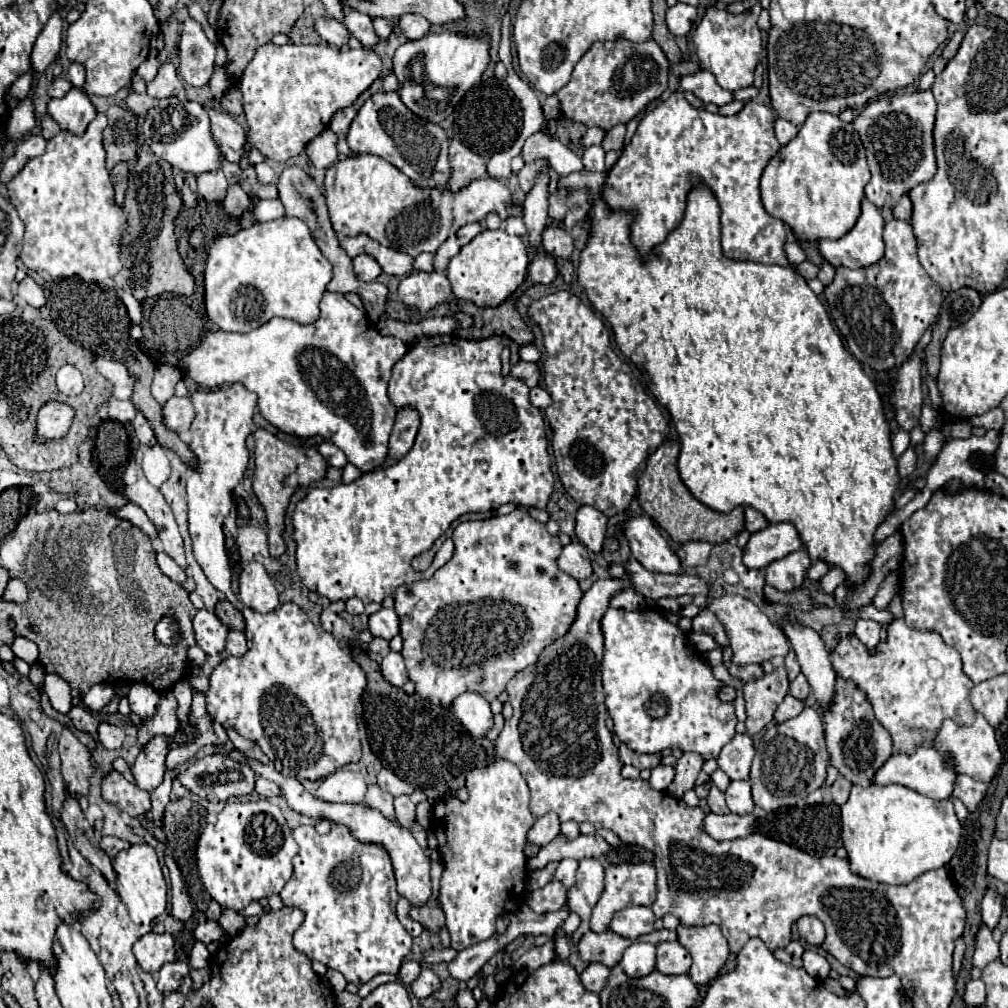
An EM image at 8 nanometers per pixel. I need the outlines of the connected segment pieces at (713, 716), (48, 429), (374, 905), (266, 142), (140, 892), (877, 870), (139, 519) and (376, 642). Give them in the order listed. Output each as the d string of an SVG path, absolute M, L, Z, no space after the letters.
M609 608L603 616L603 636L605 636L605 658L601 664L605 706L613 718L615 734L631 750L639 754L657 754L665 748L679 750L697 750L703 760L717 758L721 748L733 738L737 716L733 702L721 702L717 698L723 682L715 680L711 668L693 650L687 636L679 630L677 624L671 624L655 608L641 608L643 612L627 612Z
M45 402L37 414L35 438L39 442L59 440L67 434L71 422L75 418L75 410L65 402Z
M333 824L329 834L319 834L313 826L299 826L293 830L293 838L299 844L299 852L293 858L295 872L279 896L285 906L297 906L305 912L305 920L293 936L295 948L309 960L319 960L327 968L341 972L345 980L355 986L369 982L381 972L397 974L403 958L411 950L413 938L405 932L395 912L399 894L395 888L393 866L385 848L377 844L361 844L341 824Z
M271 42L257 48L255 56L247 64L243 78L241 78L241 92L243 92L243 108L247 116L249 128L249 144L247 150L257 148L269 160L289 160L297 156L307 142L311 142L329 120L335 116L339 108L351 106L361 92L365 92L375 78L381 74L381 58L373 50L347 50L341 52L335 46L327 44L289 44L289 46L275 46Z
M133 844L127 850L121 850L113 862L117 872L117 892L129 908L129 916L135 924L151 924L157 916L165 912L167 906L167 884L157 860L155 848L149 844Z
M871 784L869 788L853 786L849 800L841 806L841 820L843 820L841 838L849 854L851 872L871 882L909 884L909 880L915 880L921 872L945 866L957 852L961 840L961 824L955 816L951 800L933 800L901 784L891 786Z
M127 502L125 506L111 510L111 514L115 514L117 518L129 520L137 528L141 528L149 538L155 538L157 536L157 528L153 528L153 524L149 524L149 518L145 516L145 512L141 512L141 508L137 504L133 504L133 502Z
M373 638L371 642L369 642L369 646L367 646L367 650L371 652L371 654L381 654L381 656L387 656L389 654L389 642L387 640L381 640L381 638Z

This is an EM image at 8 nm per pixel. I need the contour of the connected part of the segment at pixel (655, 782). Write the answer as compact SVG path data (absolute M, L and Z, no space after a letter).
M659 764L657 768L651 770L651 778L649 778L647 784L649 784L653 790L665 790L665 788L671 784L671 780L673 780L673 772L675 772L673 766Z

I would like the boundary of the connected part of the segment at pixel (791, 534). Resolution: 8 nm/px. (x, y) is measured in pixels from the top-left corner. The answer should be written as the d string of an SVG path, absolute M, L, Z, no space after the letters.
M791 522L769 524L767 528L755 532L747 546L743 548L743 564L747 568L765 568L773 560L785 558L787 554L801 550L803 542L797 528Z

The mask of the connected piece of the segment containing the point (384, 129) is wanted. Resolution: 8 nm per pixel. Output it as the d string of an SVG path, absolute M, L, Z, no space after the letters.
M377 92L365 100L349 126L347 144L359 154L379 154L423 188L445 188L445 180L449 180L449 138L445 130L433 122L417 120L417 116L401 104L397 92Z

